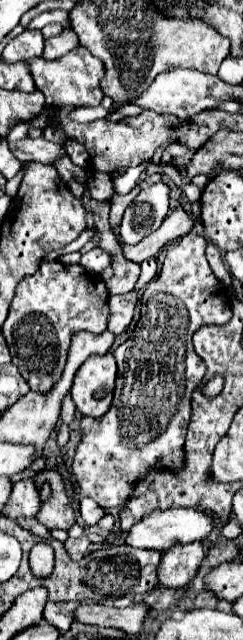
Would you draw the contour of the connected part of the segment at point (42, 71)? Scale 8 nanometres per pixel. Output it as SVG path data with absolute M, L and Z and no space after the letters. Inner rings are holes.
M78 46L66 56L46 62L44 58L32 58L28 60L32 66L32 78L36 82L36 88L46 96L48 106L100 106L102 104L102 88L100 82L104 78L104 62L98 60L88 52L88 48ZM66 100L80 100L80 102L66 102Z

